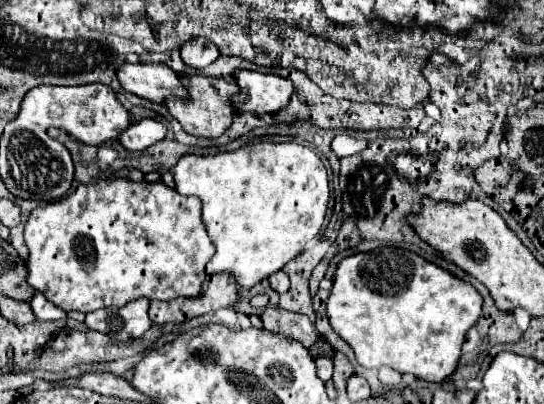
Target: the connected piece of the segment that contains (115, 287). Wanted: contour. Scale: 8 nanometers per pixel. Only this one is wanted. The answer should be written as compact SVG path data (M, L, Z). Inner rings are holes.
M129 179L79 185L71 195L37 207L25 225L25 243L29 247L27 283L63 311L81 313L105 307L119 309L139 297L163 301L177 295L195 297L207 277L205 265L215 253L201 221L201 201L197 197L183 197L163 181L135 183ZM173 279L183 279L183 291L177 291Z

